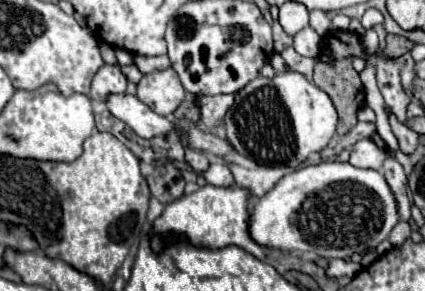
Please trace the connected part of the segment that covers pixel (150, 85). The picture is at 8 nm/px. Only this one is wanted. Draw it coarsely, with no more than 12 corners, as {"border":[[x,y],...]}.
{"border":[[173,68],[145,74],[137,98],[153,112],[173,114],[185,88]]}

